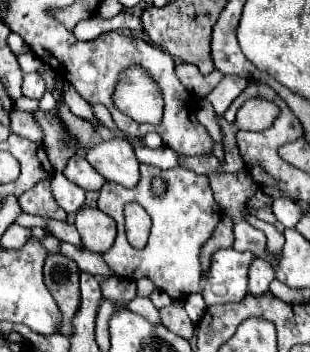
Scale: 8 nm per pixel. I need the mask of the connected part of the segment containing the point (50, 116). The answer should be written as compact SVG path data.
M37 110L35 118L39 120L39 128L43 130L43 146L49 154L49 160L53 160L53 166L57 172L63 172L67 160L73 156L69 154L69 150L61 150L61 130L65 128L59 118L57 118L57 110Z

